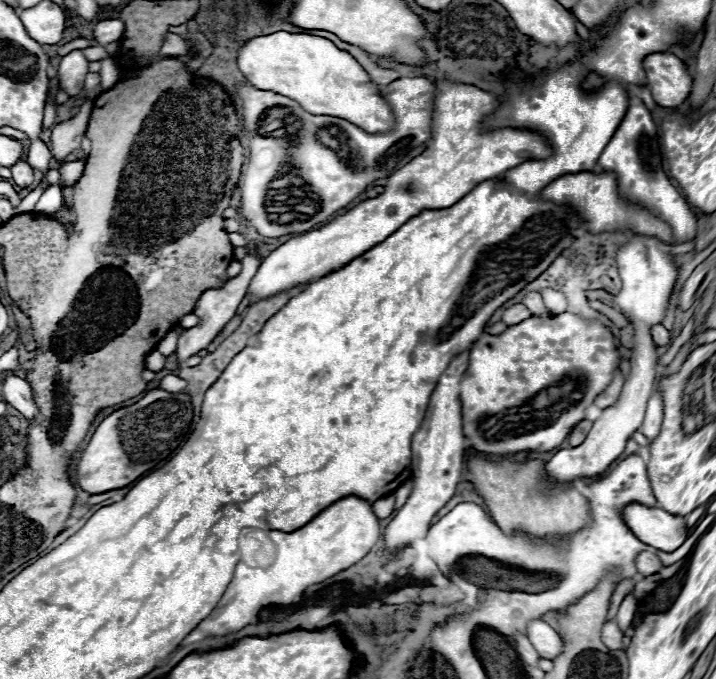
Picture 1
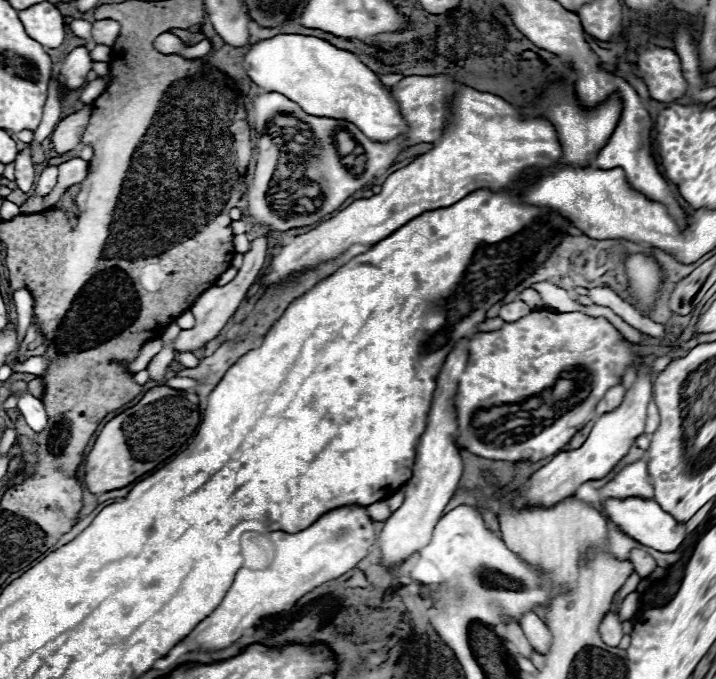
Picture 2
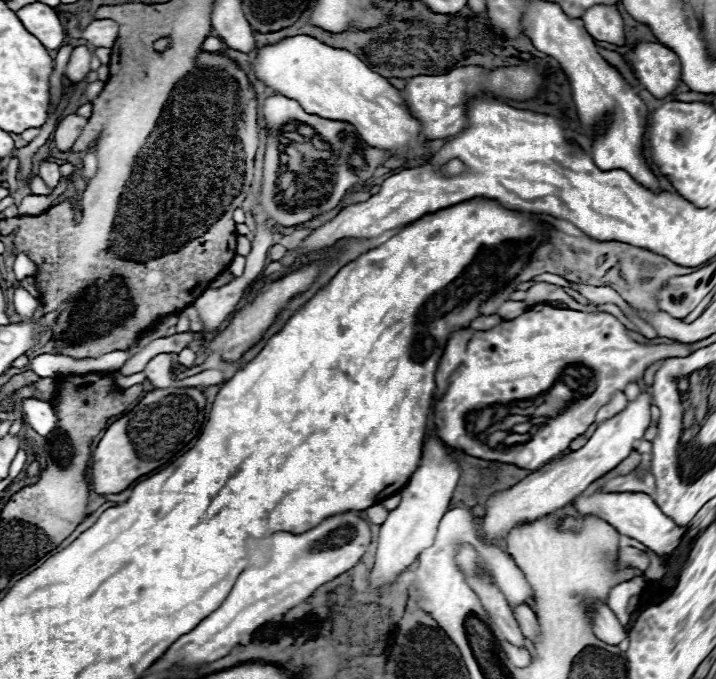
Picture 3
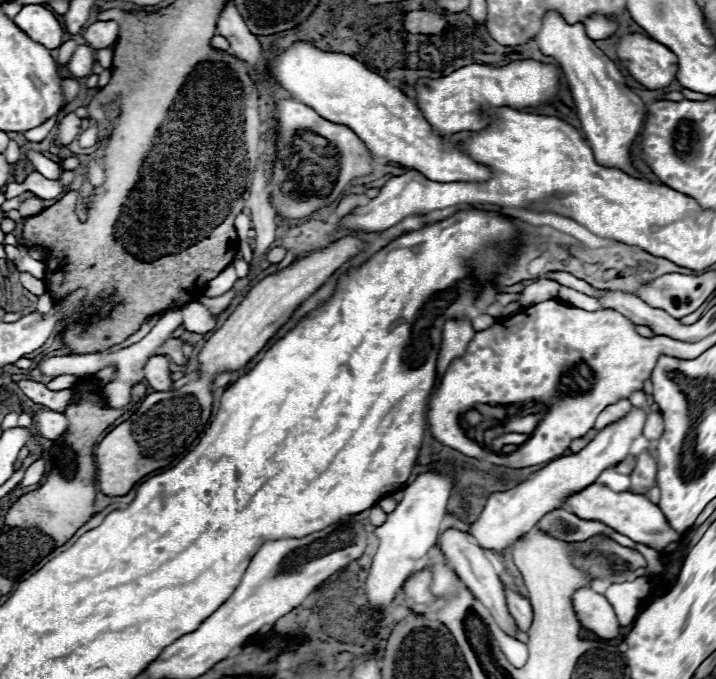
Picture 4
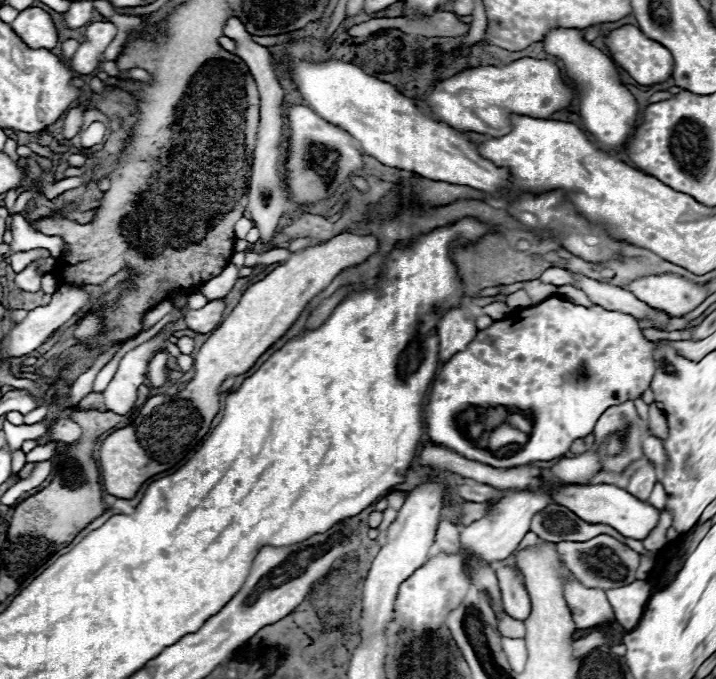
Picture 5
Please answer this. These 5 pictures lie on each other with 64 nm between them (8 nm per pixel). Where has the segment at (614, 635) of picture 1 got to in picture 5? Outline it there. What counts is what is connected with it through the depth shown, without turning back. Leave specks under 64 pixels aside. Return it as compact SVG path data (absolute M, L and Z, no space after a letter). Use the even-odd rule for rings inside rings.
M570 580L564 596L578 628L608 630L614 624L614 610L602 590L586 588L578 580Z

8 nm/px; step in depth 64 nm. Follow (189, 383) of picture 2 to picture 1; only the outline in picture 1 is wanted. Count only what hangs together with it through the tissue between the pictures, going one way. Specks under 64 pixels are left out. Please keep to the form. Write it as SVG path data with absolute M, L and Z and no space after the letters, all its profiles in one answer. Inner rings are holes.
M170 374L170 376L164 376L164 378L158 382L158 386L156 386L156 388L164 390L164 392L182 392L182 390L186 388L186 382L184 382L184 380L180 380L178 376Z

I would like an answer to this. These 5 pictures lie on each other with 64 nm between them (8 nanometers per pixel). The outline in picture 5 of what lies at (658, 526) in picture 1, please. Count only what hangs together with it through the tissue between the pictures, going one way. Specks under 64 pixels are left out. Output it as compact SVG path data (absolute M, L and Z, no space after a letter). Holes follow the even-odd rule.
M584 484L584 486L560 486L554 492L554 500L560 502L562 506L568 506L574 514L580 514L586 522L604 522L612 528L616 528L622 536L634 538L634 540L644 540L650 536L650 532L658 526L660 522L660 510L650 506L648 502L638 500L636 496L628 494L622 488L610 486L610 484Z

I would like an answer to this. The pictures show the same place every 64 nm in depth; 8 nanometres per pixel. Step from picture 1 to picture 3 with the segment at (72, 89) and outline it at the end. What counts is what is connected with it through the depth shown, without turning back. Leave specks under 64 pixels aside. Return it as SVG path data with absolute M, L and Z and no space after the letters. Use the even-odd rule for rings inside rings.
M78 46L72 50L70 62L66 66L66 78L70 80L70 84L78 84L86 78L86 74L90 72L90 60L92 52L86 46Z

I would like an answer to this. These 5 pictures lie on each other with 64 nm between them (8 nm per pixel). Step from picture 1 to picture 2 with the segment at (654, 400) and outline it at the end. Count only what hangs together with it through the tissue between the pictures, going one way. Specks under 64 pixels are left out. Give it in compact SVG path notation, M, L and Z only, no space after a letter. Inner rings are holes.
M650 402L650 406L648 406L648 418L646 418L646 430L644 430L644 434L654 434L656 432L656 428L658 428L658 424L660 424L660 414L658 414L658 406L656 406L656 402Z

